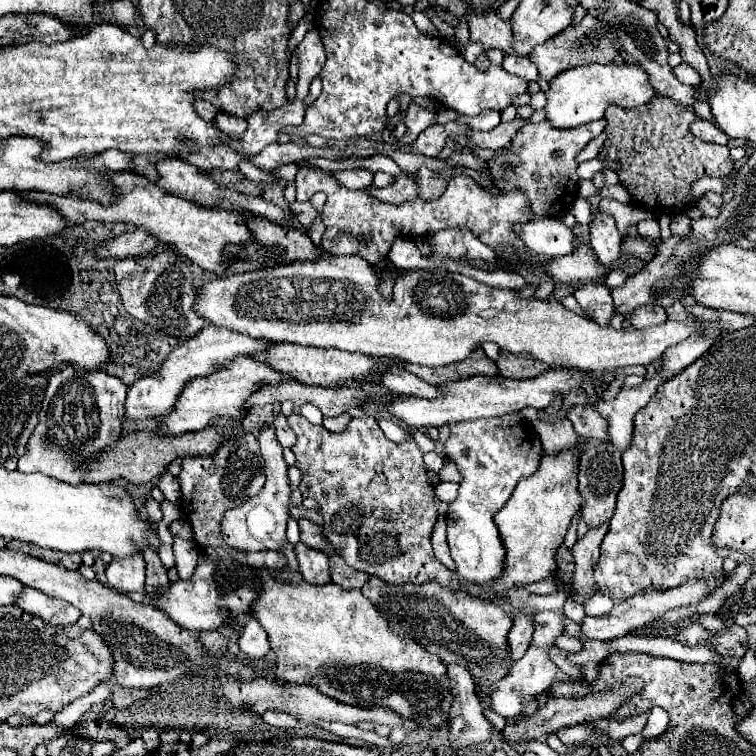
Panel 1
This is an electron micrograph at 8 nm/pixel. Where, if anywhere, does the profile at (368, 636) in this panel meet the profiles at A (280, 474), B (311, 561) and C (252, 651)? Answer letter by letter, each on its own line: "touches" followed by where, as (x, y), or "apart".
A: touches (289, 569)
B: touches (308, 581)
C: touches (262, 629)

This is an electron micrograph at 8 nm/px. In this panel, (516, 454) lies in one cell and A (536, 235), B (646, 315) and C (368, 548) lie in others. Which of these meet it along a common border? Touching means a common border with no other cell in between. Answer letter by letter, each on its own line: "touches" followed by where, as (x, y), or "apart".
A: apart
B: apart
C: touches (458, 576)

